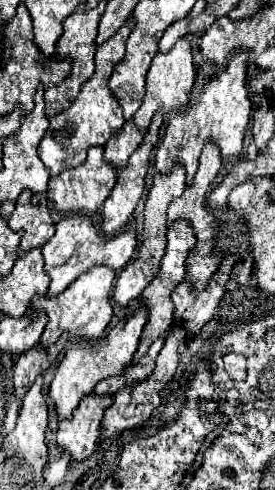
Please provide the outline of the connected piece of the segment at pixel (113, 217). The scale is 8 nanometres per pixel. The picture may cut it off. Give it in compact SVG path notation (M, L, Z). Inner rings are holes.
M160 111L154 115L150 127L148 127L148 133L144 135L144 141L140 143L140 147L134 151L132 159L128 161L128 167L122 169L118 173L118 181L116 181L116 187L112 189L112 195L106 199L104 207L102 207L102 233L104 235L116 235L120 233L126 223L130 221L140 197L142 197L142 191L144 191L144 177L146 177L146 171L148 171L148 165L150 165L150 153L154 149L154 145L158 143L158 133L160 133L160 127L162 127L162 121L164 117L160 115Z

